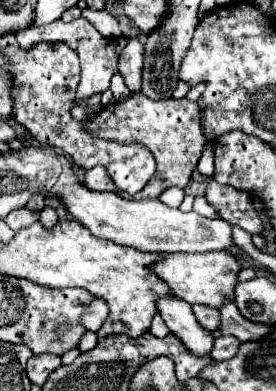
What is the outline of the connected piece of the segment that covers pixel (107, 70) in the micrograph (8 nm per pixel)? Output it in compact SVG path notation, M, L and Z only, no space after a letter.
M79 17L79 19L73 19L69 23L65 21L53 21L49 25L41 25L41 27L29 27L25 31L19 31L17 35L17 41L23 49L29 49L31 45L35 45L37 41L61 41L65 45L69 45L75 53L79 53L79 59L81 59L81 83L79 83L79 89L77 89L77 99L87 99L95 93L103 93L109 89L111 85L111 77L117 73L117 59L119 55L115 53L115 45L117 45L117 39L111 39L111 37L103 37L87 19Z

